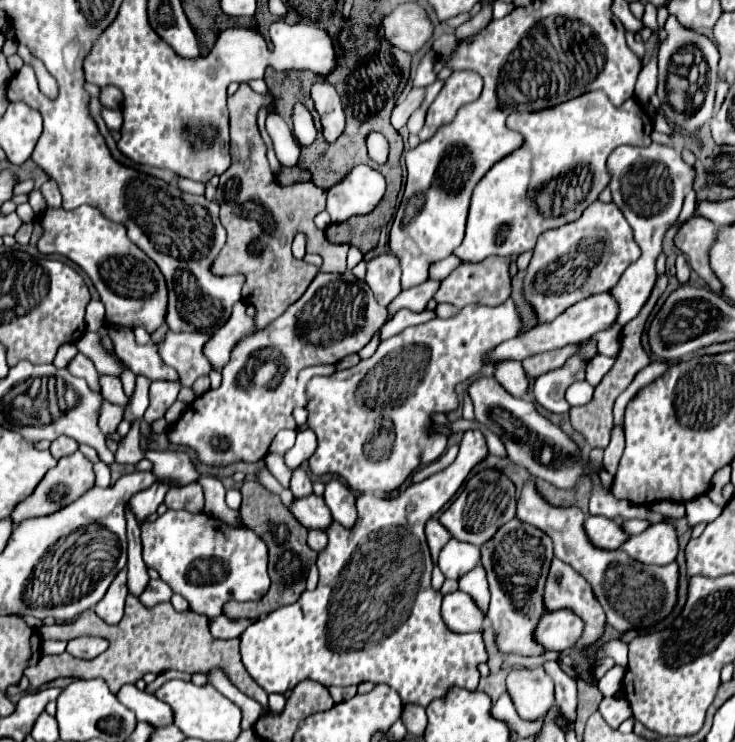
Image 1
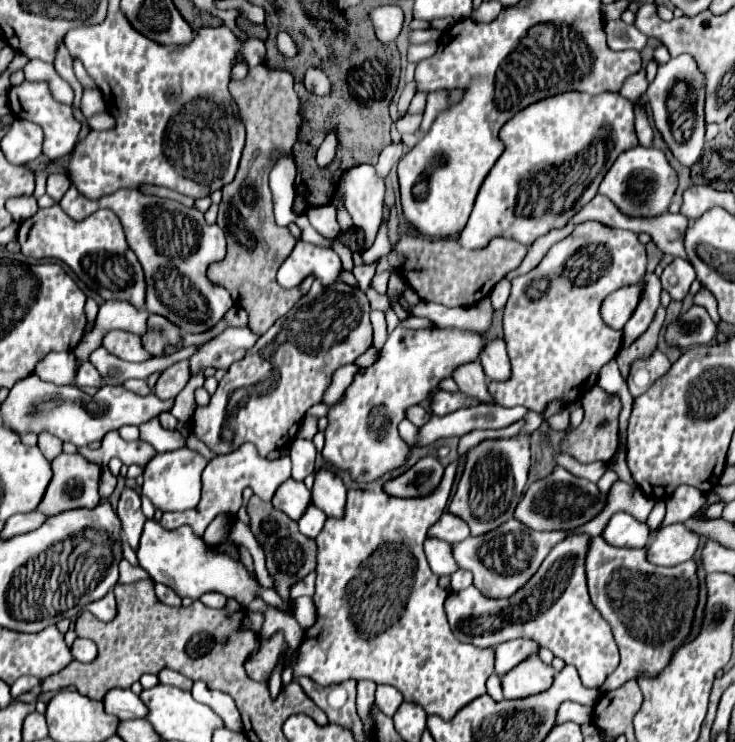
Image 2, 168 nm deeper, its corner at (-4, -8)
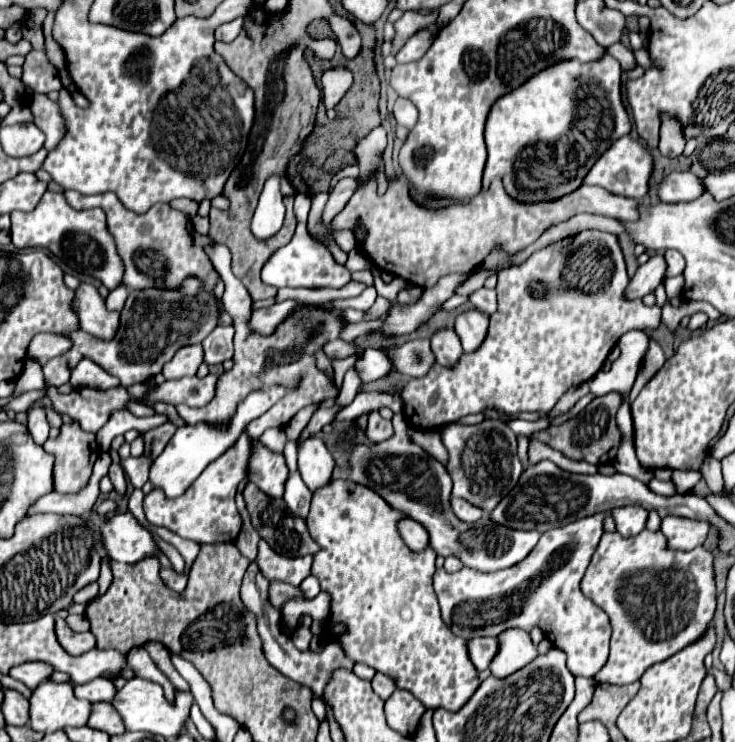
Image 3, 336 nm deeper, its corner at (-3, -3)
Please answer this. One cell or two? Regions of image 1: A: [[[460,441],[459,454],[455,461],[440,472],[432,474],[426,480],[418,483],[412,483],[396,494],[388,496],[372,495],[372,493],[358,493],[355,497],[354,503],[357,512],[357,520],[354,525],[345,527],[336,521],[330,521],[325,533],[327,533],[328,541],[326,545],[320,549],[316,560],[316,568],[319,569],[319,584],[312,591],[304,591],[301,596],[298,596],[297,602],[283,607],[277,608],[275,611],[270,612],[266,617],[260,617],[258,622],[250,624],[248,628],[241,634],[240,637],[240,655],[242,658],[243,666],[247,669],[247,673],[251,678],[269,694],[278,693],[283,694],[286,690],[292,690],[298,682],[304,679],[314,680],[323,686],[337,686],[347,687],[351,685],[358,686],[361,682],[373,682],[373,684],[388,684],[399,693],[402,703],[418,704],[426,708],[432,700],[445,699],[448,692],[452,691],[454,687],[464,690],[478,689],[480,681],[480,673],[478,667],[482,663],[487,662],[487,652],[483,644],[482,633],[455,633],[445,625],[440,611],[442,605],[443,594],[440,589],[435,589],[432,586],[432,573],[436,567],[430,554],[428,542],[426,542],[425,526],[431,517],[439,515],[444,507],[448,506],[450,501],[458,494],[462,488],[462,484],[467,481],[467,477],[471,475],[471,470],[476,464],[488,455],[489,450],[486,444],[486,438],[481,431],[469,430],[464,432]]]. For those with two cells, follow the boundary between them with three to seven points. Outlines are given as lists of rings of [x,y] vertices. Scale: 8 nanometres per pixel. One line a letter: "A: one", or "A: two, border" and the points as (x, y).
A: one

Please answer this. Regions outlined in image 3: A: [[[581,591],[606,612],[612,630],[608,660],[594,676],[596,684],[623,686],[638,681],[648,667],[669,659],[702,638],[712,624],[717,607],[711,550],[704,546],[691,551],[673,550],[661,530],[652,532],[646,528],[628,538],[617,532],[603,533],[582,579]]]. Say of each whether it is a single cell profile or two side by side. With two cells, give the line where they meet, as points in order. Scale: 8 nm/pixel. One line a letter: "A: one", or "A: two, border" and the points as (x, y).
A: one

